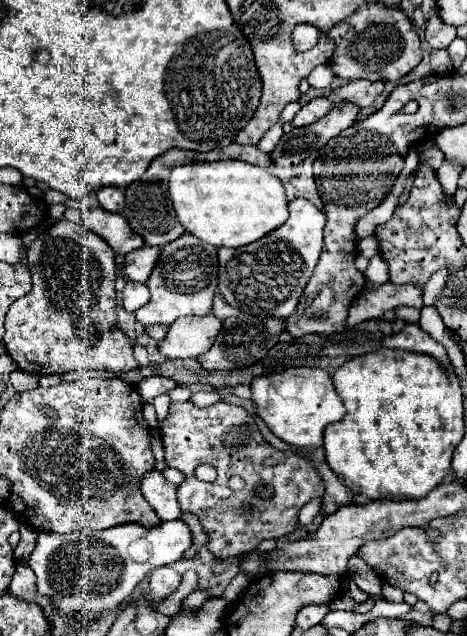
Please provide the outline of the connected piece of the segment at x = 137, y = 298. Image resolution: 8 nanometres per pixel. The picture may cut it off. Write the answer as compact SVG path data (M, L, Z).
M126 280L122 294L124 294L122 304L124 304L124 310L128 310L128 312L136 312L138 308L148 304L148 300L150 300L148 286L140 284L140 282L132 282L132 280Z

